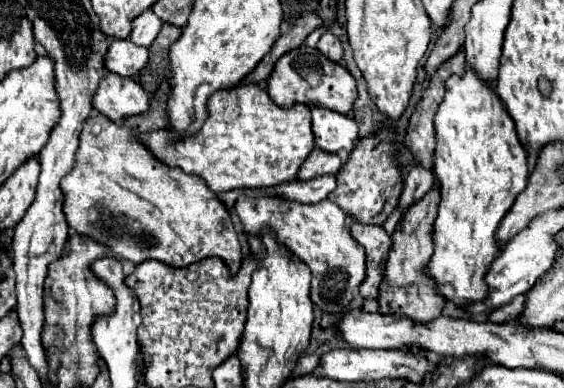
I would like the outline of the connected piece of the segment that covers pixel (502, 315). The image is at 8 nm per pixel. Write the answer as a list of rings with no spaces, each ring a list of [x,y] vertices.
[[[524,294],[515,297],[511,303],[495,309],[489,313],[489,321],[495,321],[497,324],[503,323],[503,321],[516,320],[524,309],[525,296]]]

